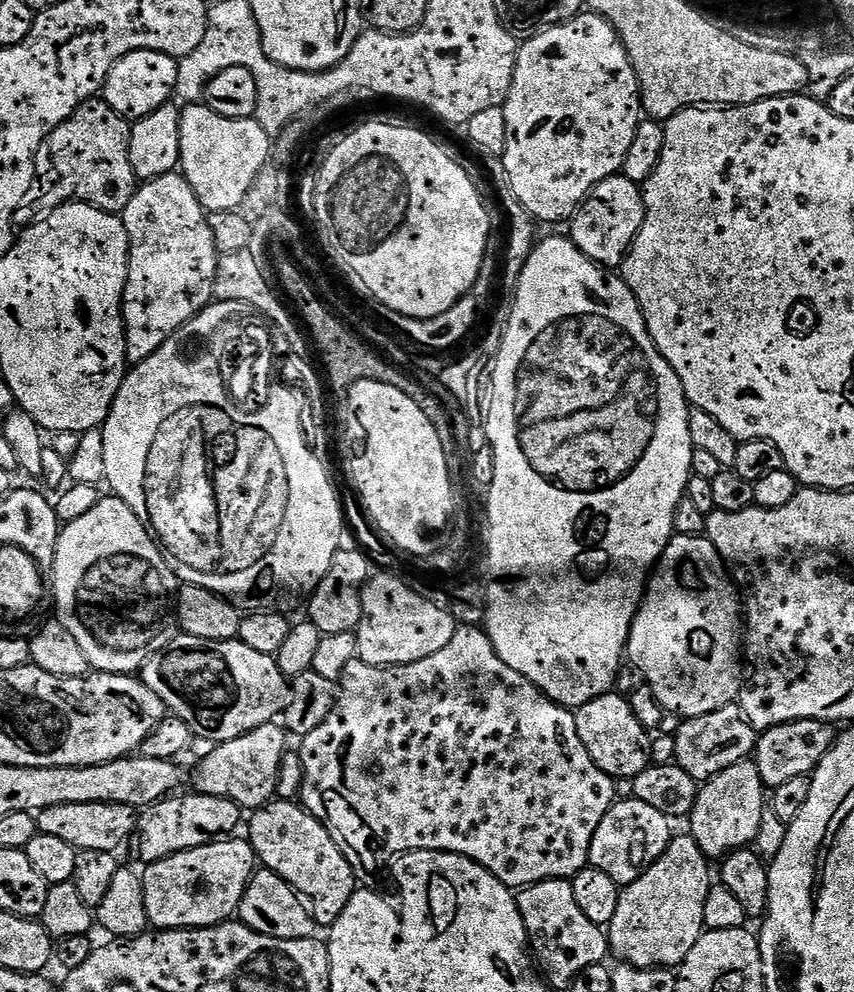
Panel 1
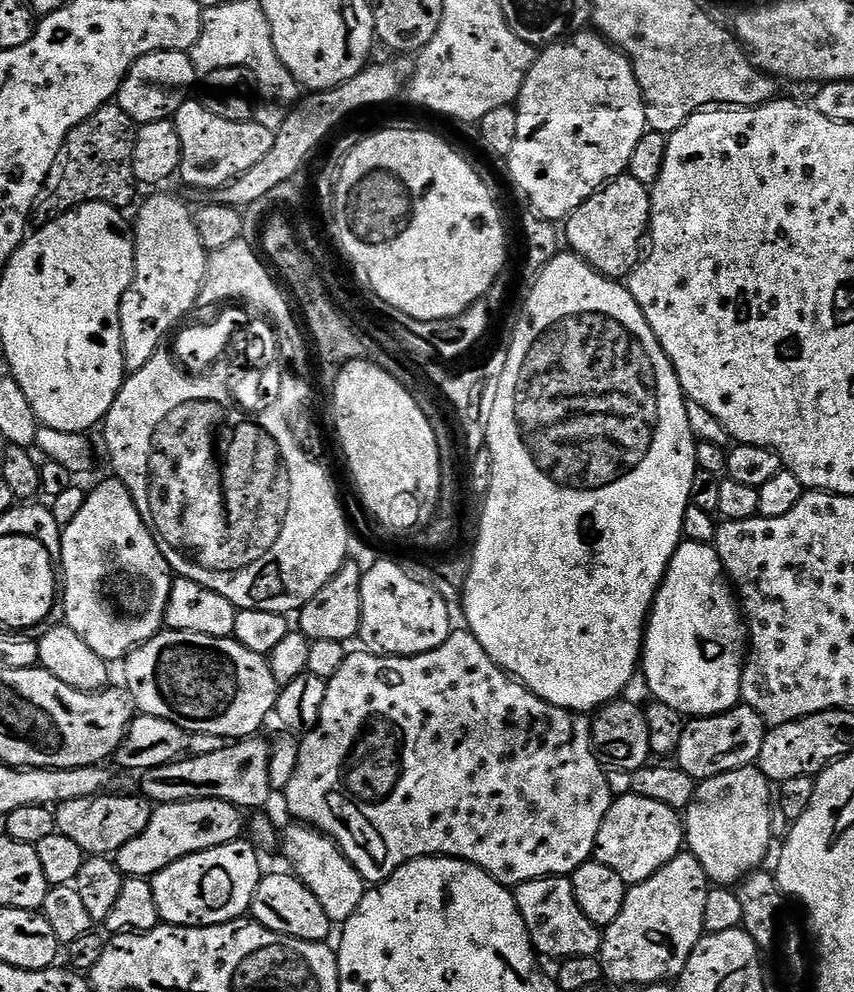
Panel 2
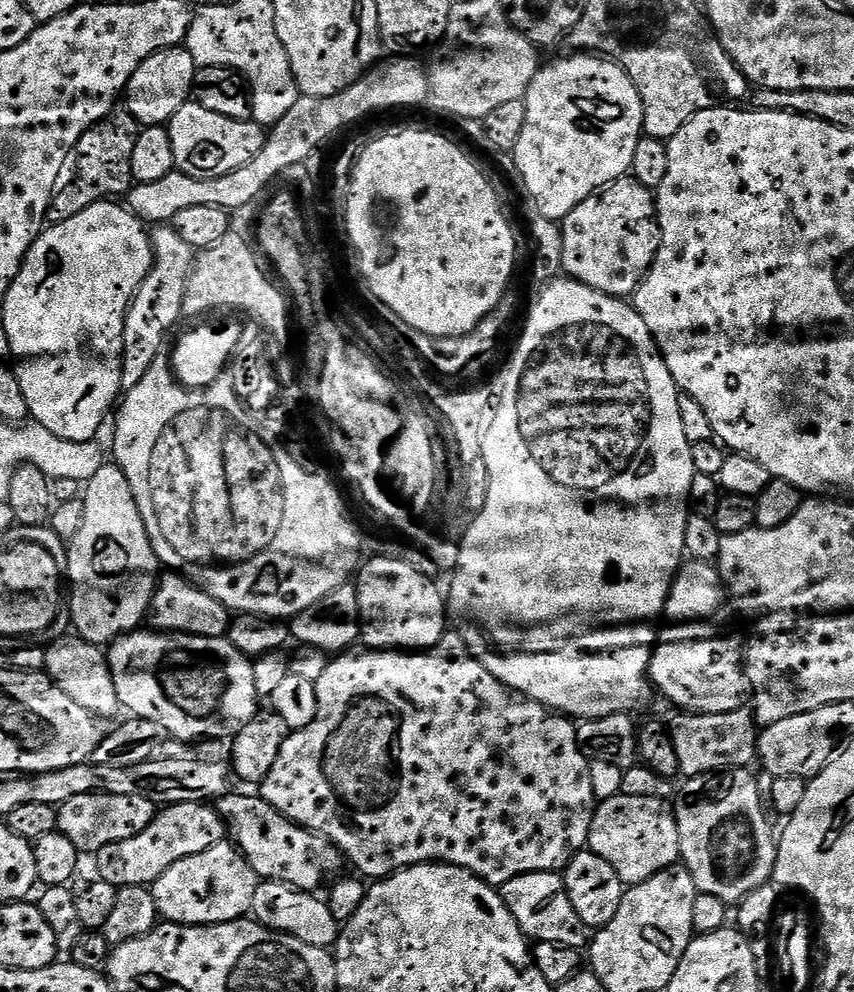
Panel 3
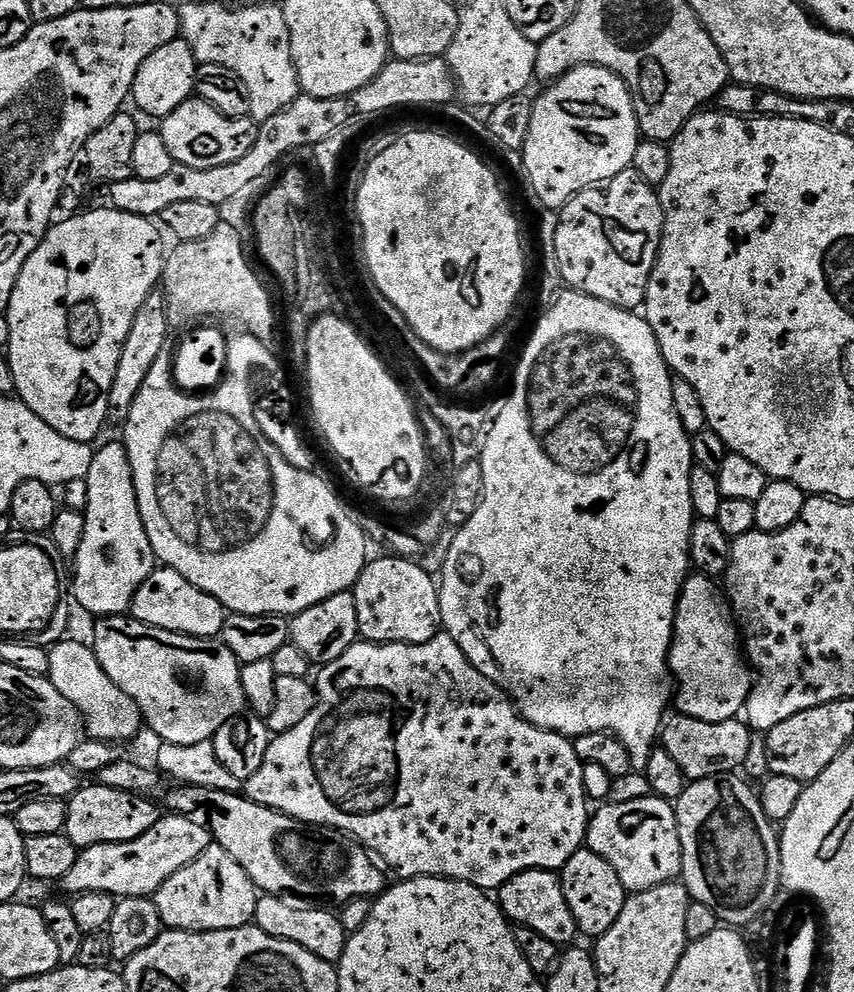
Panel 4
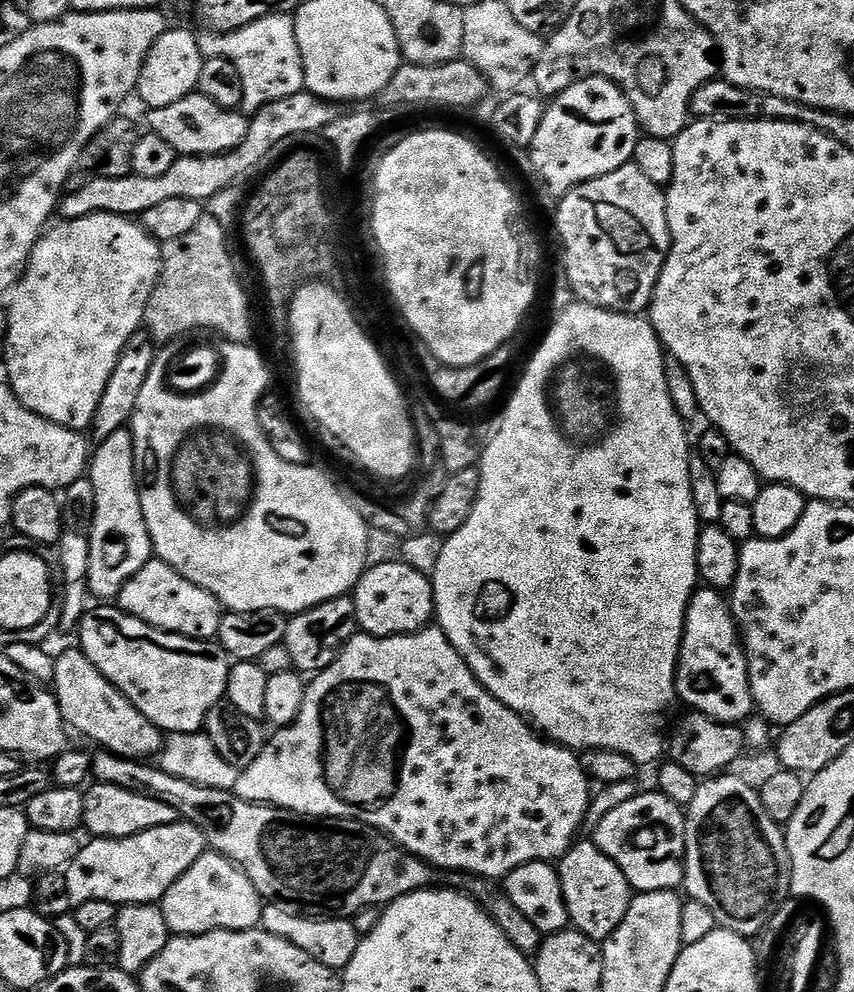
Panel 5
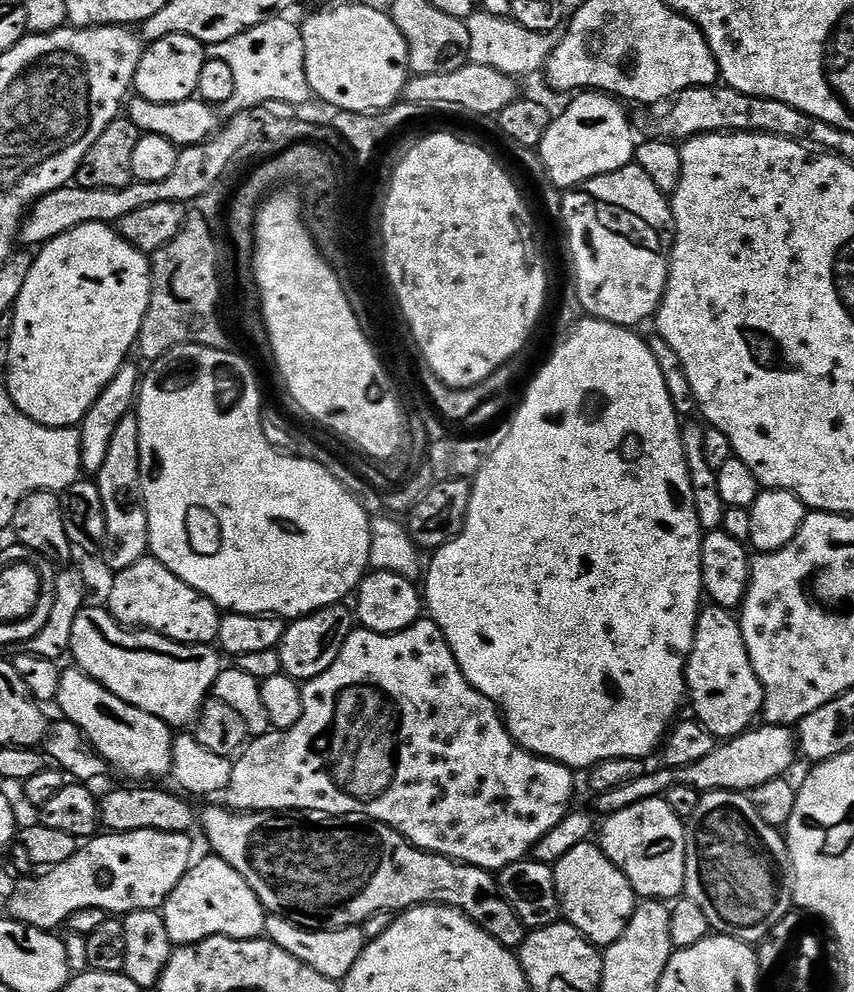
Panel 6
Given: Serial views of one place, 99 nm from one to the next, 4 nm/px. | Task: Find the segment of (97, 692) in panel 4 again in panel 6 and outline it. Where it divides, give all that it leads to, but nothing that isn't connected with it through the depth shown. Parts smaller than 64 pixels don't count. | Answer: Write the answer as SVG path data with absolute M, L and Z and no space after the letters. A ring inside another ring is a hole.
M75 666L65 667L60 674L60 686L55 703L60 704L60 716L74 726L78 726L93 748L106 758L113 769L116 768L132 782L160 782L172 771L173 729L162 718L138 710L122 702L110 690L106 690L97 680L90 678Z

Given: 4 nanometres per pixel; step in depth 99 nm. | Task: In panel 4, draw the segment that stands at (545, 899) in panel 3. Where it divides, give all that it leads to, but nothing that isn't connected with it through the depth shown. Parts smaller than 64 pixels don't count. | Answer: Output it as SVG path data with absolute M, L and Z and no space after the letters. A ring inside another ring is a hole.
M535 868L510 878L510 882L498 889L498 903L513 925L534 930L542 934L542 938L550 938L550 942L561 946L577 943L578 929L574 922L574 914L570 914L570 905L566 903L562 882L555 871Z

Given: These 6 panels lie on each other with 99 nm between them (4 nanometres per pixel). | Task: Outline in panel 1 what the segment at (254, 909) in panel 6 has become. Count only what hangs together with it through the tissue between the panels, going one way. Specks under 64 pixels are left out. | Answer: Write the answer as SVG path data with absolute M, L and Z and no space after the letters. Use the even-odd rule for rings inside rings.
M229 838L227 840L219 840L213 844L207 844L201 848L195 848L194 850L186 850L185 852L179 852L174 854L170 858L165 860L159 860L153 864L147 865L143 869L142 875L144 878L144 893L146 894L146 914L148 915L148 923L153 929L156 930L179 930L182 928L209 928L212 924L225 923L229 918L237 915L240 903L242 902L242 894L246 890L246 886L252 880L252 873L257 871L258 861L256 859L256 851L253 850L251 843L247 839L241 838Z

